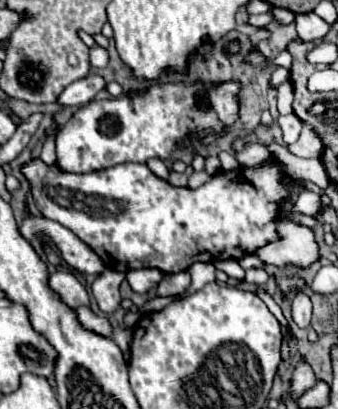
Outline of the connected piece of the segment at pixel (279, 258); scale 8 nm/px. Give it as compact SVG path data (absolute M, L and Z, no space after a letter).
M284 213L284 223L280 223L280 235L284 235L284 243L276 243L276 247L264 247L264 251L260 251L258 257L264 263L276 265L280 269L308 269L320 259L314 231L296 223L290 213Z

